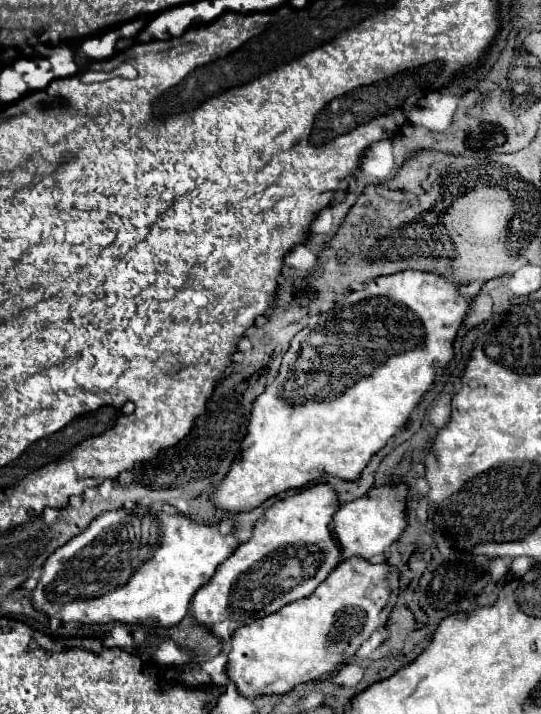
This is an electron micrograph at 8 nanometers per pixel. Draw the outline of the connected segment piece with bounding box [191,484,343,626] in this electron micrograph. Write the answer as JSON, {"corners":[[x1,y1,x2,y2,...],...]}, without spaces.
{"corners":[[315,484,275,502,255,524,251,538,201,586,197,598,193,598,193,616,207,626,223,622,229,616,231,620,249,624,277,612,289,602,311,596,343,560,329,528,337,508,339,498,331,484]]}

